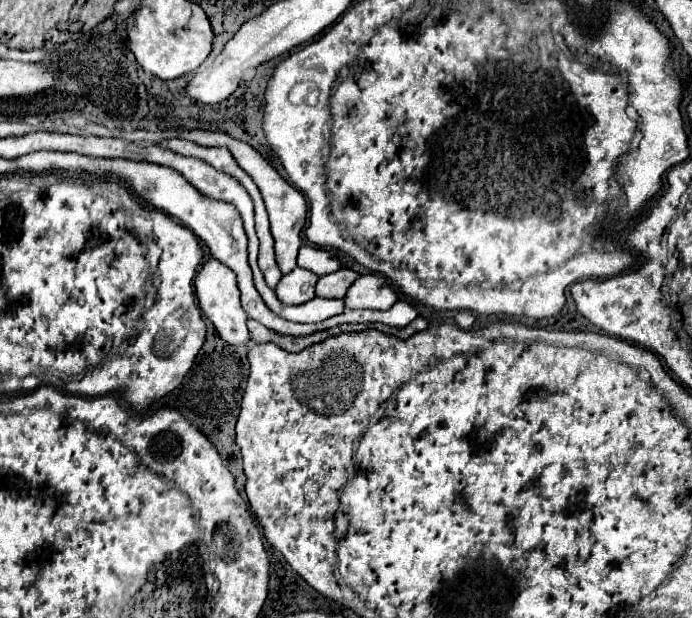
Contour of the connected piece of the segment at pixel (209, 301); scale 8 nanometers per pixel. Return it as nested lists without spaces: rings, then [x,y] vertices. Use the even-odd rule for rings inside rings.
[[[209,258],[195,276],[195,294],[199,300],[201,312],[213,322],[215,330],[227,344],[247,344],[249,330],[247,330],[247,314],[239,304],[239,290],[235,284],[235,272],[229,270],[225,264]]]

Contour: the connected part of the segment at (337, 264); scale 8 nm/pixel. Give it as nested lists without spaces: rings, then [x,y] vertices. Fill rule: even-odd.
[[[309,244],[301,246],[297,264],[301,268],[307,268],[307,270],[315,272],[317,276],[325,276],[325,274],[337,272],[341,268],[341,260],[337,256],[333,256],[331,250],[317,248],[317,246],[309,246]]]

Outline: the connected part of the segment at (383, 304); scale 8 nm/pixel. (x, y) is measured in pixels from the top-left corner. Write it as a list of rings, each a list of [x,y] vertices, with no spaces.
[[[365,274],[361,276],[347,292],[345,306],[347,308],[371,308],[371,310],[387,310],[399,300],[399,294],[389,286],[387,278],[381,274]]]

